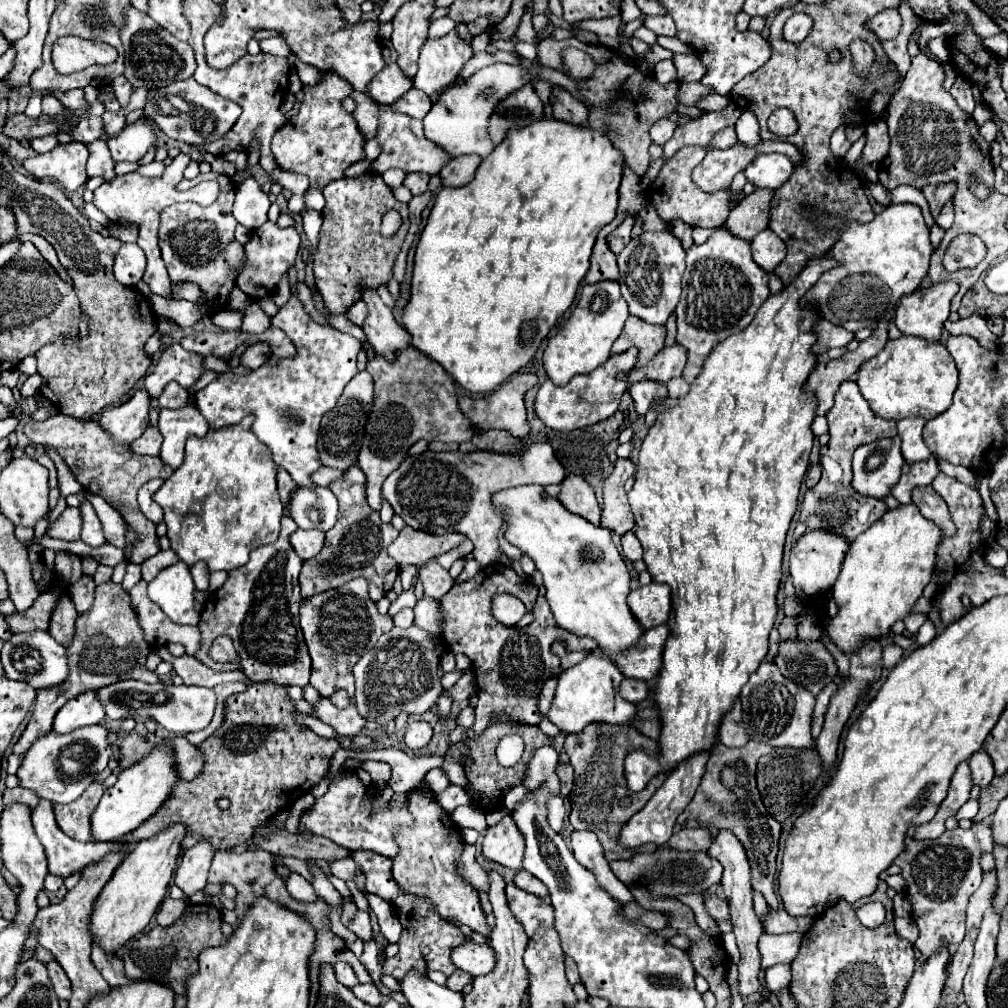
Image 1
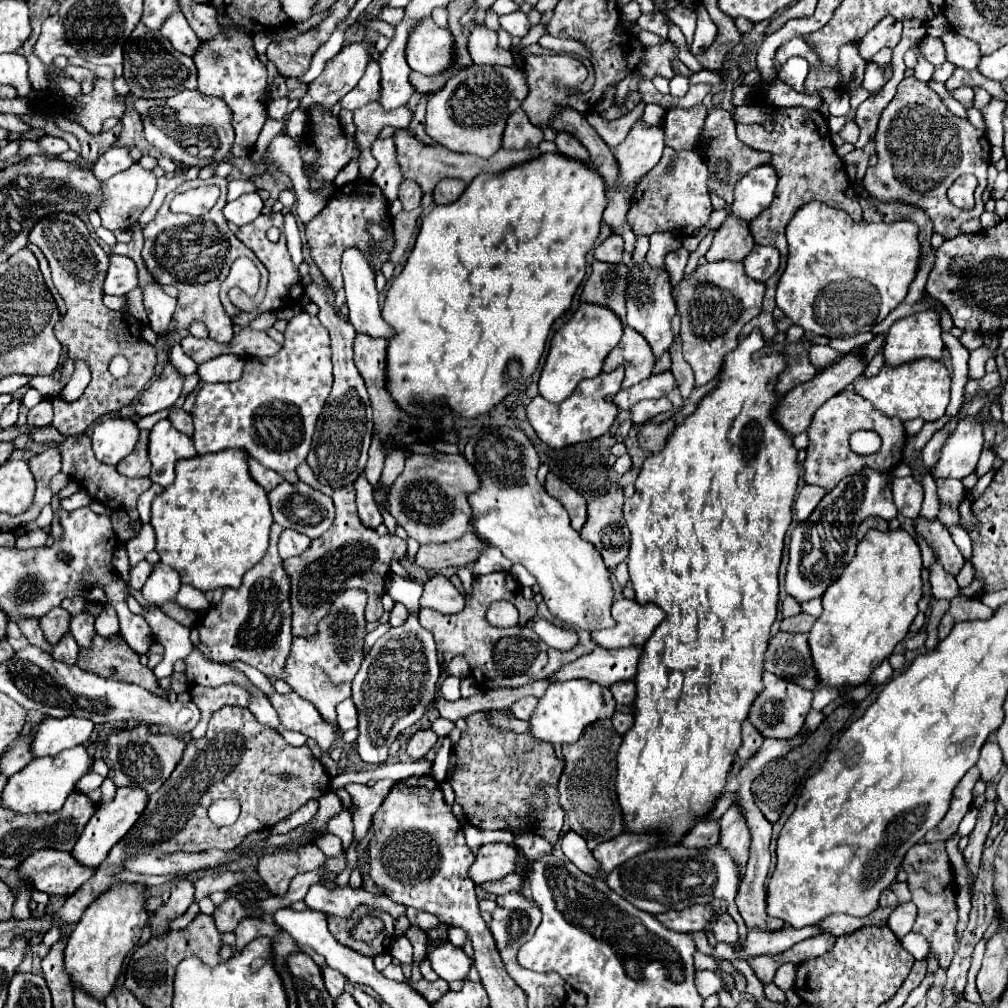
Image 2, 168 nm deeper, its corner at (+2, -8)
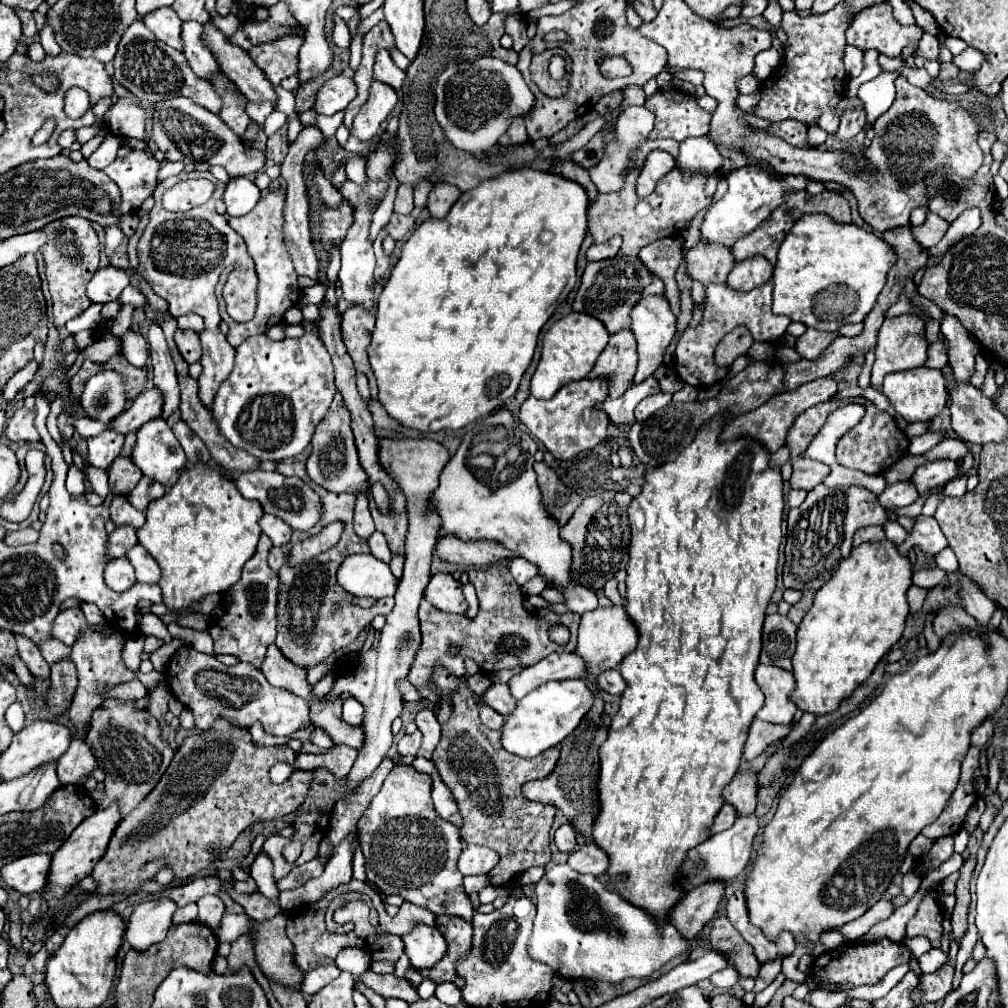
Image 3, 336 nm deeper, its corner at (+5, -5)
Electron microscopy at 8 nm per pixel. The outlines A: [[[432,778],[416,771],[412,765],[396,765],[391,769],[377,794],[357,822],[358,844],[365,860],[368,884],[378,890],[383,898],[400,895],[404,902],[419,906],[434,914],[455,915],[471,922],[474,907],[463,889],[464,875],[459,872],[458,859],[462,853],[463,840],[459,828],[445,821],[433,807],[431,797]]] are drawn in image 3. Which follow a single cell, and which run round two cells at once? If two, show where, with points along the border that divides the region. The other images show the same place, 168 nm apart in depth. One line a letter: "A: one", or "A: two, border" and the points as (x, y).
A: one

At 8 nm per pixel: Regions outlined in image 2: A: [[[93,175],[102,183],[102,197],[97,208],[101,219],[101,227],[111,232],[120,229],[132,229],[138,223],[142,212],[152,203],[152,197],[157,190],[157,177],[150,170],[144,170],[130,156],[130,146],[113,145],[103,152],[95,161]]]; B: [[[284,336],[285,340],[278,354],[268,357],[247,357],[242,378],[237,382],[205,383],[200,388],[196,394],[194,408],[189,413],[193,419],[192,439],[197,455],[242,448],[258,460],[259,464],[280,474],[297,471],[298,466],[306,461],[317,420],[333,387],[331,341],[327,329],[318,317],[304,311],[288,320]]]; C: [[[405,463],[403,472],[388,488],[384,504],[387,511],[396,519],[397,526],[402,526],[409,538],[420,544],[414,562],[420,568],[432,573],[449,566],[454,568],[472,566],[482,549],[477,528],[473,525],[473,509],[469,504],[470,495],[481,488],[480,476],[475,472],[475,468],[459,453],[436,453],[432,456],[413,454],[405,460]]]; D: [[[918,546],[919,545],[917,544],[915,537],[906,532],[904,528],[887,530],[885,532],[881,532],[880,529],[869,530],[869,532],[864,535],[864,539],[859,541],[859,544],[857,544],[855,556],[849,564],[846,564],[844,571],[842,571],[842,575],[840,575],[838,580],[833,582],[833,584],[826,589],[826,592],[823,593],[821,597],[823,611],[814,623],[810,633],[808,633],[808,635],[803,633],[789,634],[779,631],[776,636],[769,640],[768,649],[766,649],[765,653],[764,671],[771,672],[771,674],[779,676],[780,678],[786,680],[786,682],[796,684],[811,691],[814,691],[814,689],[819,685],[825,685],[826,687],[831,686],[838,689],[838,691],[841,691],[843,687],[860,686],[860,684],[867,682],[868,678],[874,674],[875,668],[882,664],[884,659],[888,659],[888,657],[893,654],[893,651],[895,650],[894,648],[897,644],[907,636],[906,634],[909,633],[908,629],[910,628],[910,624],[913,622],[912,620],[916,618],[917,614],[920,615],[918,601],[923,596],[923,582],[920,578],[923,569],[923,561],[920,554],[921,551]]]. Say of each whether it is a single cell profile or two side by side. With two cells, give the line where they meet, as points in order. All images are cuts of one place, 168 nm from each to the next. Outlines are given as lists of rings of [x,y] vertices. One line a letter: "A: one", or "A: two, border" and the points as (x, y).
A: two, border (136, 163), (112, 175), (102, 183)
B: one
C: two, border (478, 537), (473, 533), (466, 532), (460, 538), (450, 541), (423, 543), (420, 545)
D: two, border (807, 635), (807, 642), (814, 667), (817, 671), (819, 684)

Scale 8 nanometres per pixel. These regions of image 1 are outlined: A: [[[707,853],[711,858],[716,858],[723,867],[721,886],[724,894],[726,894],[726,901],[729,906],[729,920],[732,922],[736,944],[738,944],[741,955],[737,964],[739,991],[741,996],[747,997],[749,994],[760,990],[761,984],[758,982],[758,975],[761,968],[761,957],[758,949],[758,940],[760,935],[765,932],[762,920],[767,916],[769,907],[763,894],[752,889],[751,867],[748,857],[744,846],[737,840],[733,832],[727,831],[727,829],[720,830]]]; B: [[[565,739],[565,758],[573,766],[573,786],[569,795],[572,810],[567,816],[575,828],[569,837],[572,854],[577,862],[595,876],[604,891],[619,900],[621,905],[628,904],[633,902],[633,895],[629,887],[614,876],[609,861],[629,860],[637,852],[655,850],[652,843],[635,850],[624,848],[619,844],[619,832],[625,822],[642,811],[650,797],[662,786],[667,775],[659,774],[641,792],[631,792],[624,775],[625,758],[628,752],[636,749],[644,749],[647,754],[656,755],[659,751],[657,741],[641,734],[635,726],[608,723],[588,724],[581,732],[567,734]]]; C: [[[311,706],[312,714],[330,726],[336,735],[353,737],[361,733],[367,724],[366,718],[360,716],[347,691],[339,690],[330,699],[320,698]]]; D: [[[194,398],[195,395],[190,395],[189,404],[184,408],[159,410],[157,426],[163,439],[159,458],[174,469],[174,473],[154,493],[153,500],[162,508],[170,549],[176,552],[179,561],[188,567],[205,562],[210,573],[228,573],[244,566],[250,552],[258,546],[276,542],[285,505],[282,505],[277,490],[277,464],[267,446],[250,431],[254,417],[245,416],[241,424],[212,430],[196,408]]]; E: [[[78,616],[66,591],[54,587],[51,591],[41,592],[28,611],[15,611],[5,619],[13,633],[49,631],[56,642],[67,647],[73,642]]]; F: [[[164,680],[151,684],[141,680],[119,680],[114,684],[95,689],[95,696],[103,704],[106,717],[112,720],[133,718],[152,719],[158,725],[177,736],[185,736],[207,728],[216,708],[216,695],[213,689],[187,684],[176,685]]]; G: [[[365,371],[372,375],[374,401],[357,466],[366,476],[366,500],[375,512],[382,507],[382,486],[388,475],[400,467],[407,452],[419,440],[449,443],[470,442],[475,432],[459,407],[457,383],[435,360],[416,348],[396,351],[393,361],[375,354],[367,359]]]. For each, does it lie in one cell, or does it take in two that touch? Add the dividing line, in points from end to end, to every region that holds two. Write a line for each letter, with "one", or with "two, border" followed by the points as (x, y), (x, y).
A: two, border (753, 891), (753, 912), (761, 920)
B: two, border (575, 830), (588, 829), (591, 831), (597, 837), (603, 855), (609, 860)
C: two, border (328, 699), (340, 708), (353, 704)
D: two, border (209, 429), (202, 436), (192, 435), (186, 440), (182, 463), (174, 470)
E: two, border (64, 591), (56, 602), (48, 620), (49, 630)
F: one
G: one

